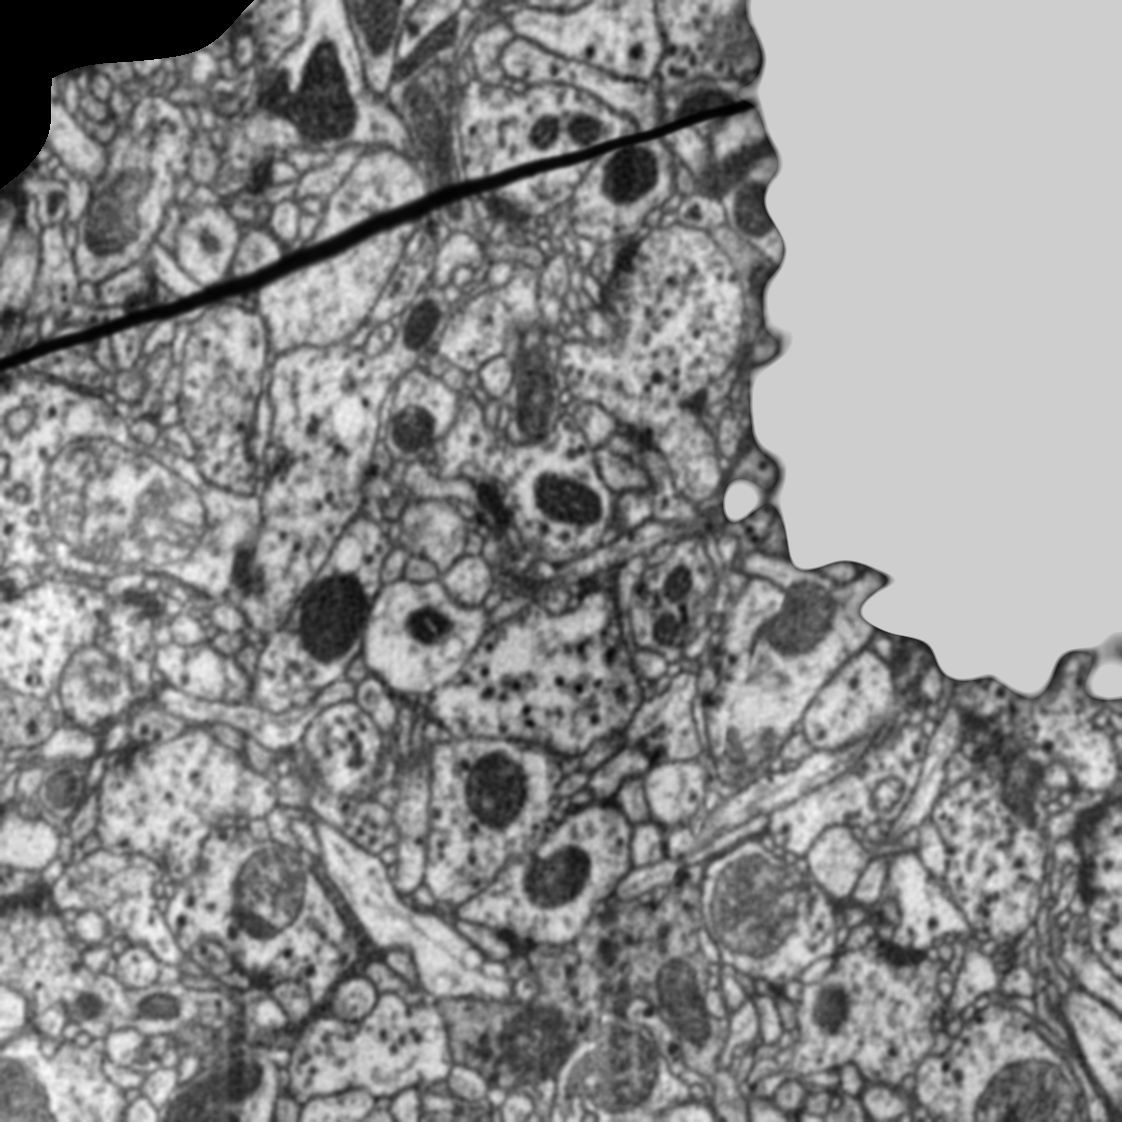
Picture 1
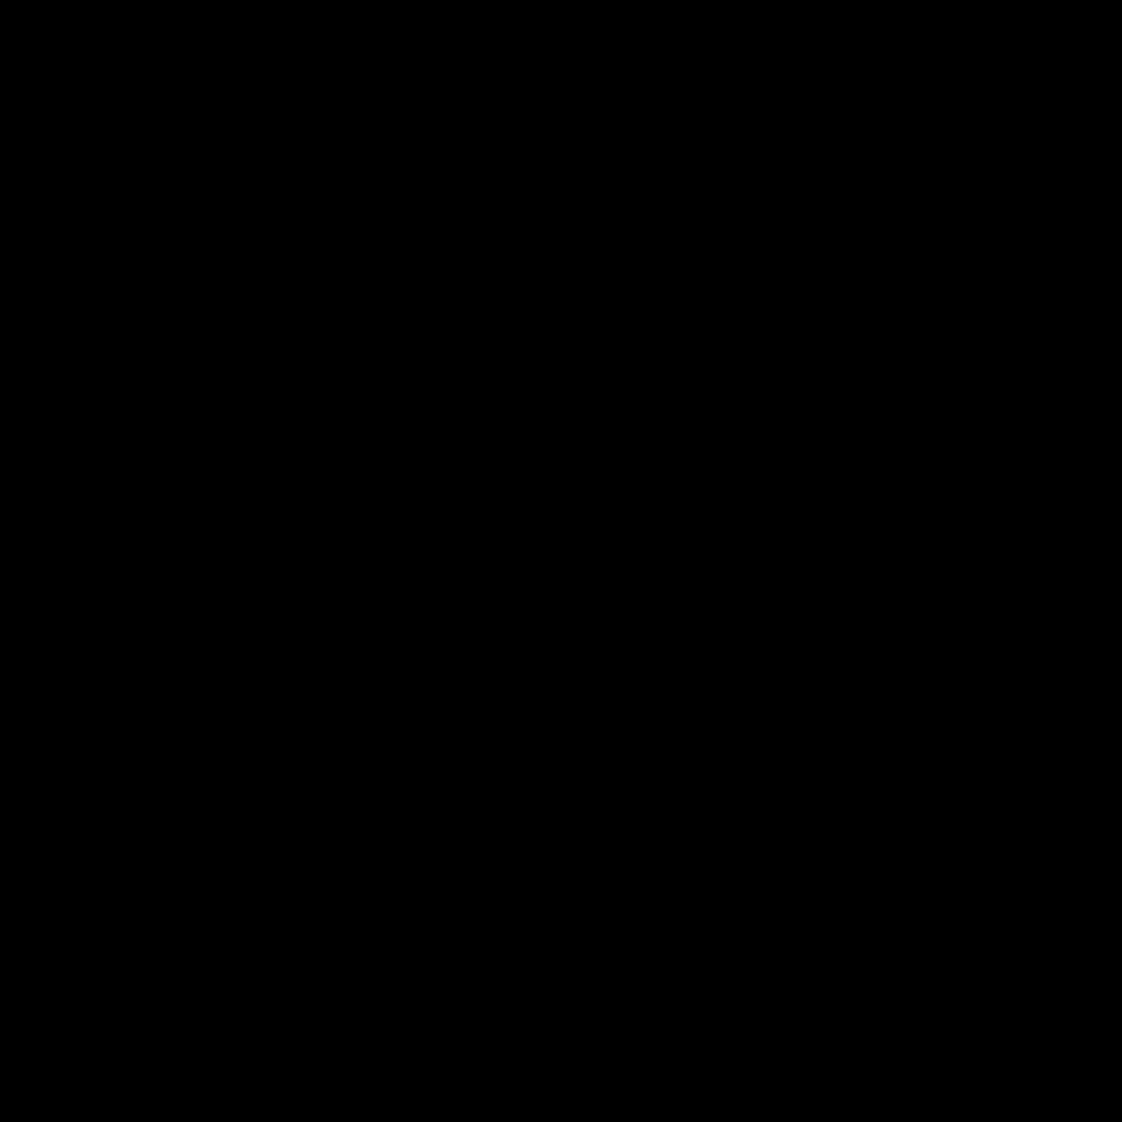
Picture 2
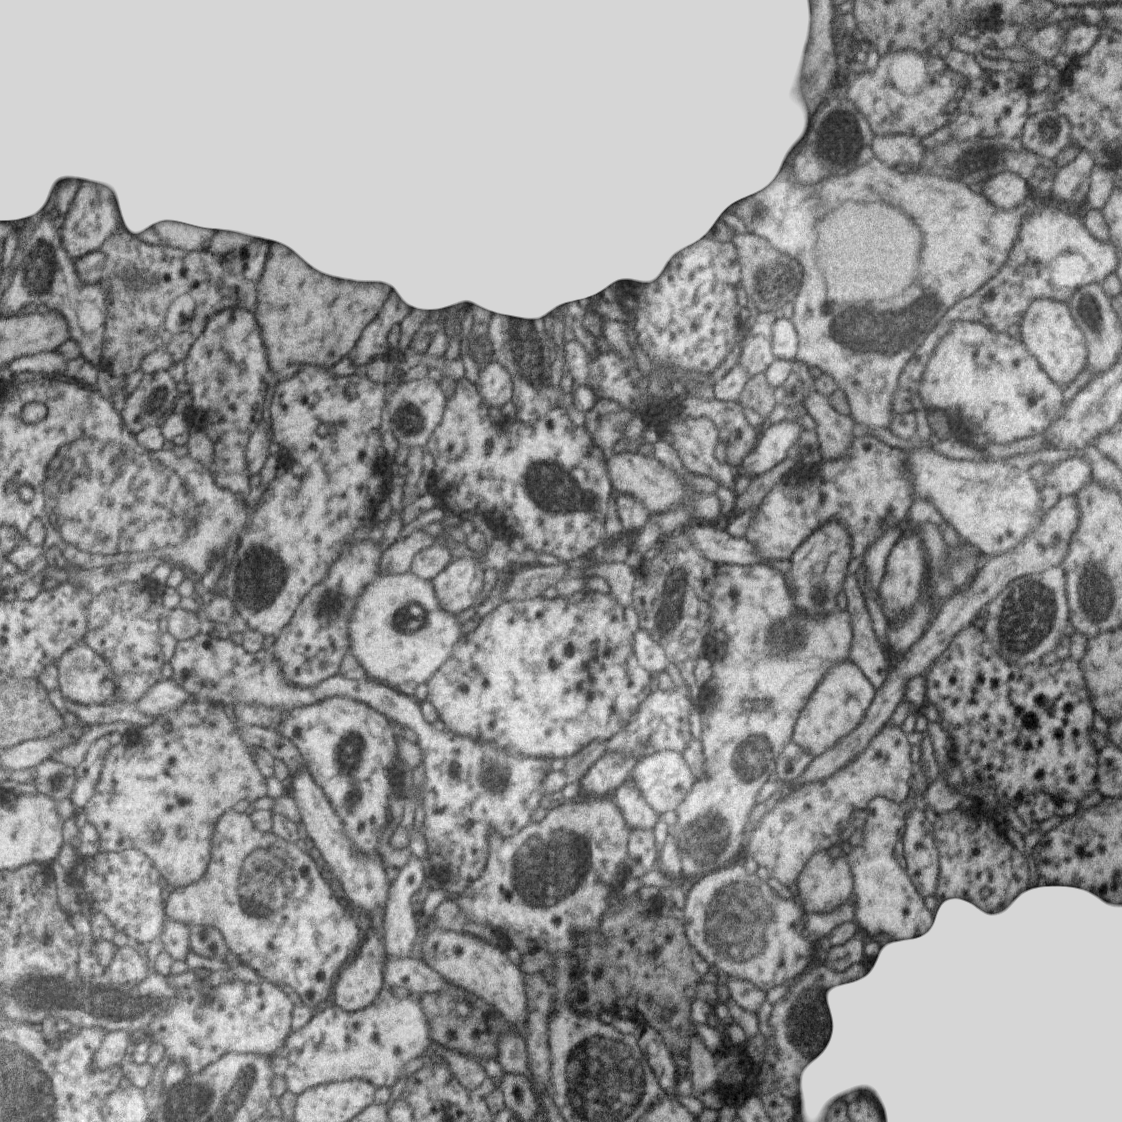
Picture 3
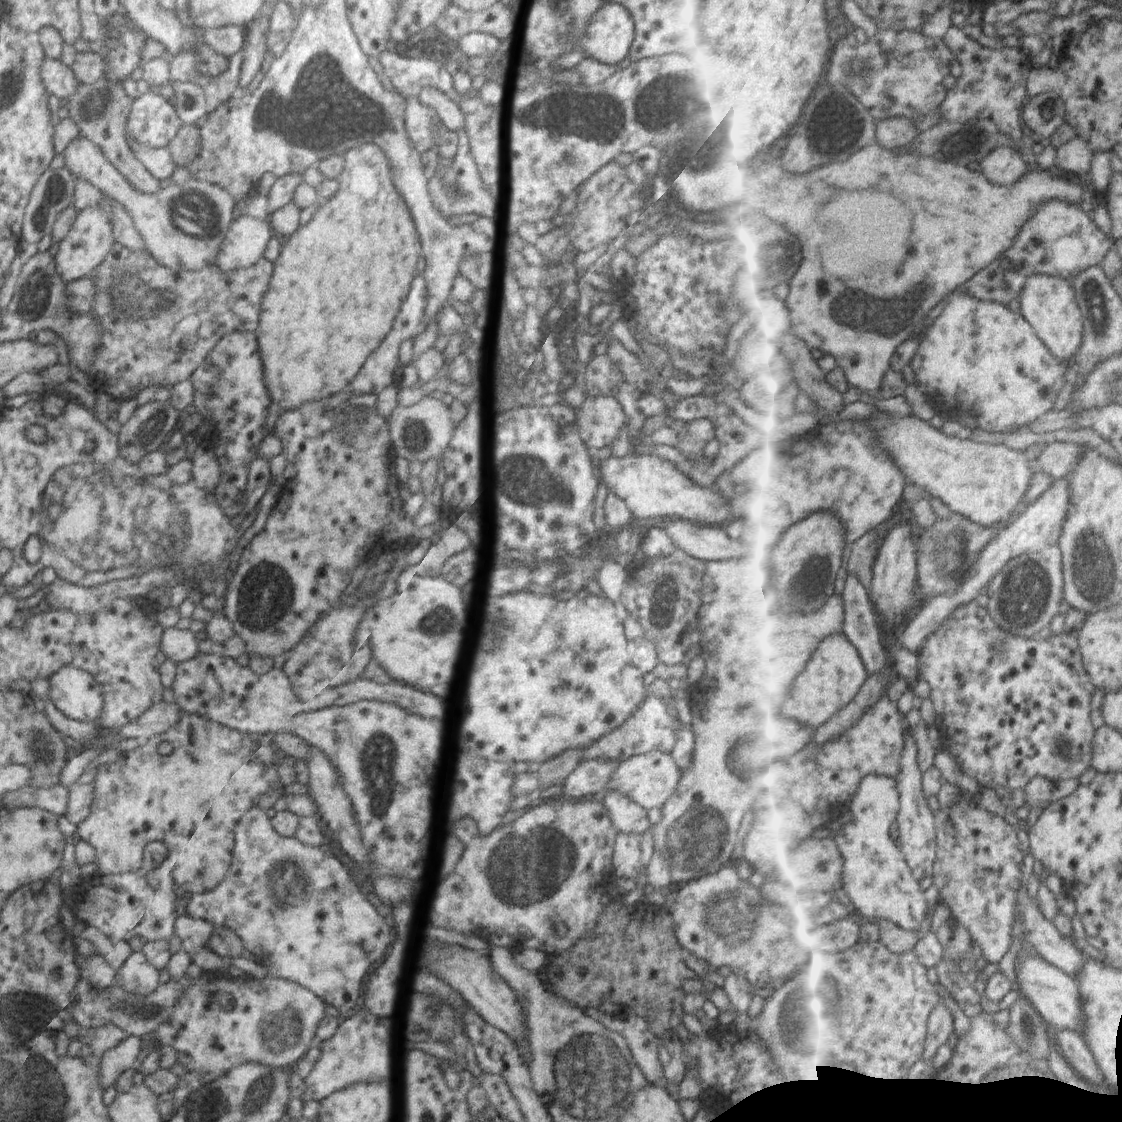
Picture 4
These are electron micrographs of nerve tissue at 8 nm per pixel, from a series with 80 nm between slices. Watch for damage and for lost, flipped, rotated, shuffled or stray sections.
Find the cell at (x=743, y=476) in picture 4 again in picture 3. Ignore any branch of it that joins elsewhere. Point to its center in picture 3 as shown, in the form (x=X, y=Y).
(x=772, y=450)

